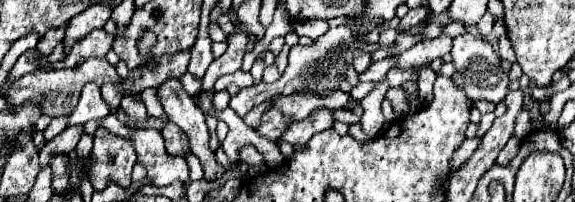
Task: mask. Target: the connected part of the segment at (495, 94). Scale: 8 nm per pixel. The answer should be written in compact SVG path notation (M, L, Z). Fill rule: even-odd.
M471 32L453 38L453 64L457 68L457 72L453 74L453 82L457 82L465 94L469 94L469 102L477 102L477 100L489 100L489 102L501 102L505 100L505 94L509 92L509 78L503 74L501 70L501 58L493 52L491 44L487 46L487 42L481 36L475 36ZM487 50L489 50L489 62L483 62L487 58Z

